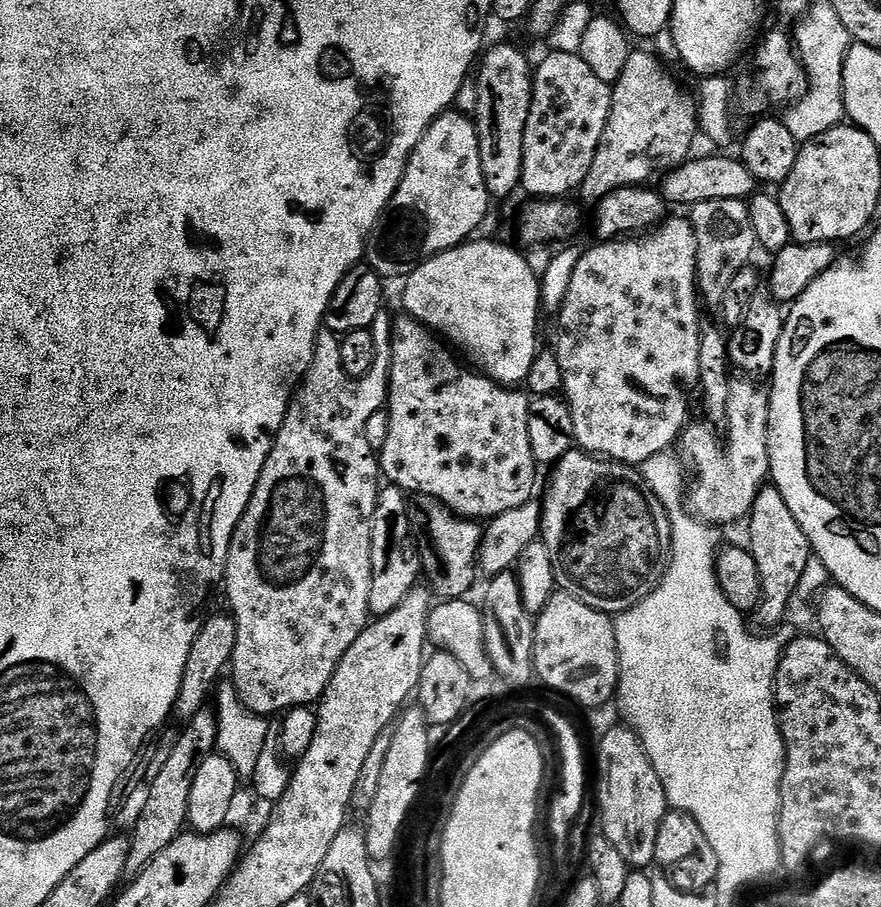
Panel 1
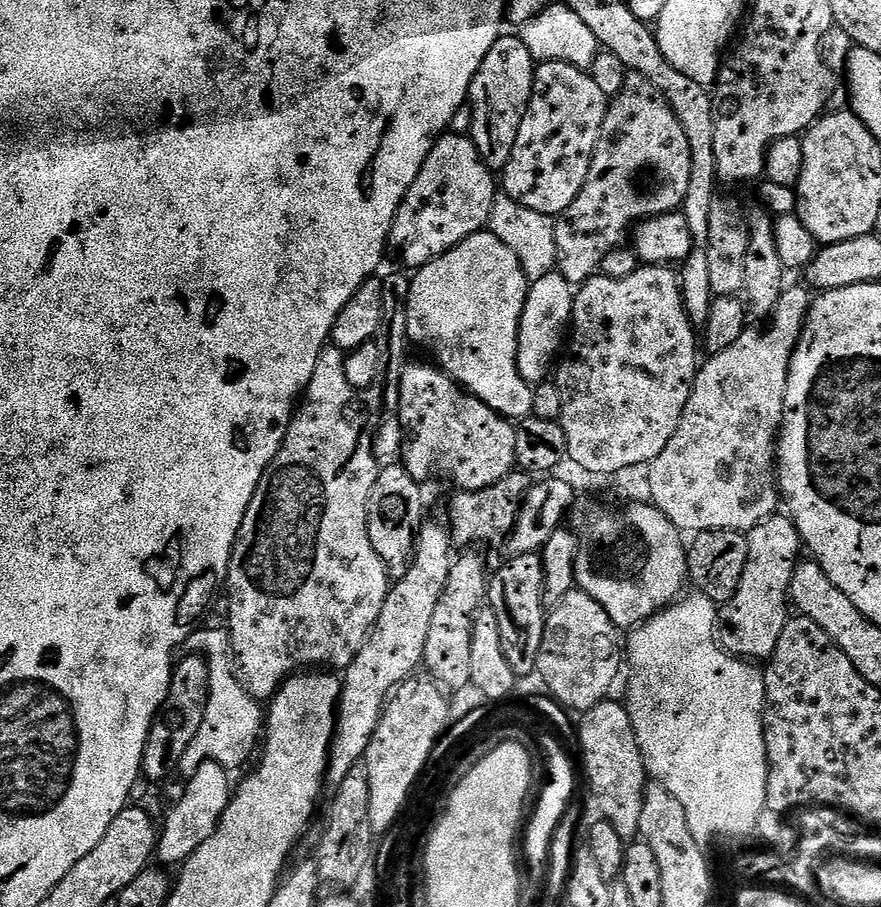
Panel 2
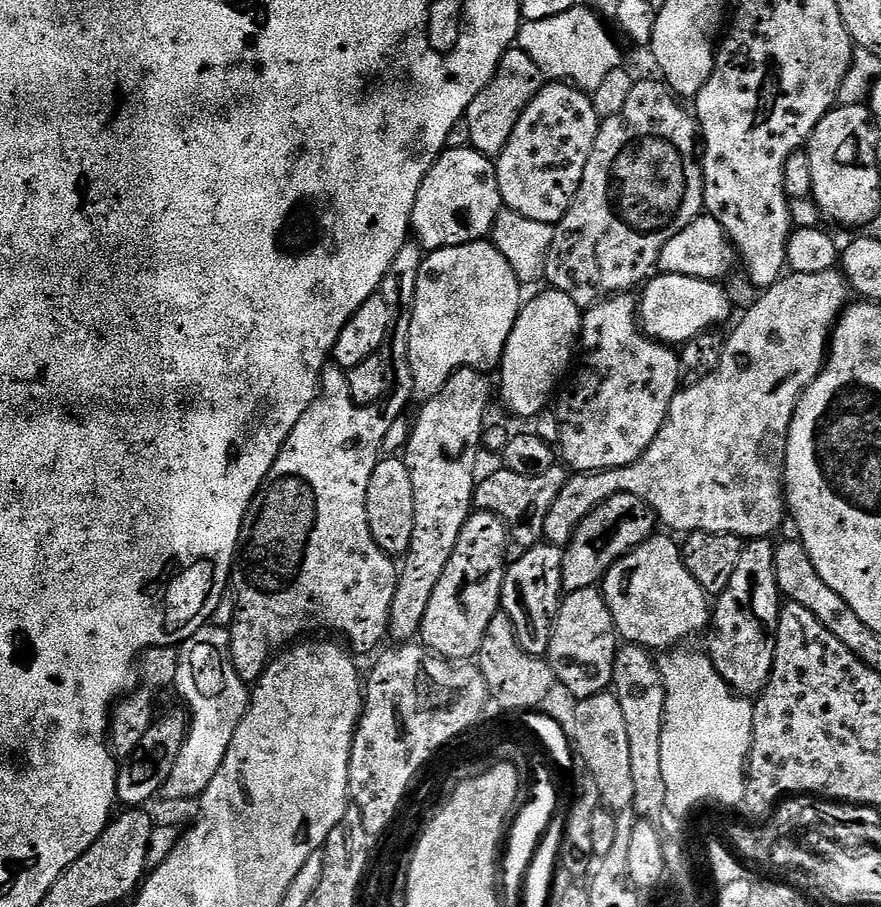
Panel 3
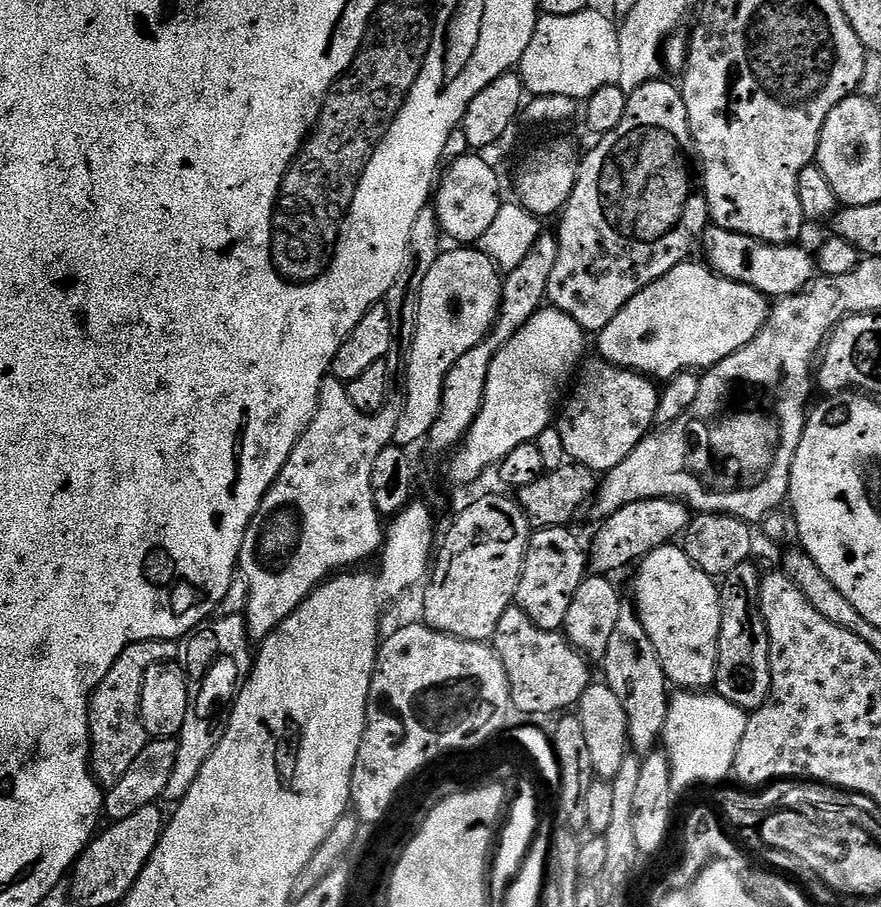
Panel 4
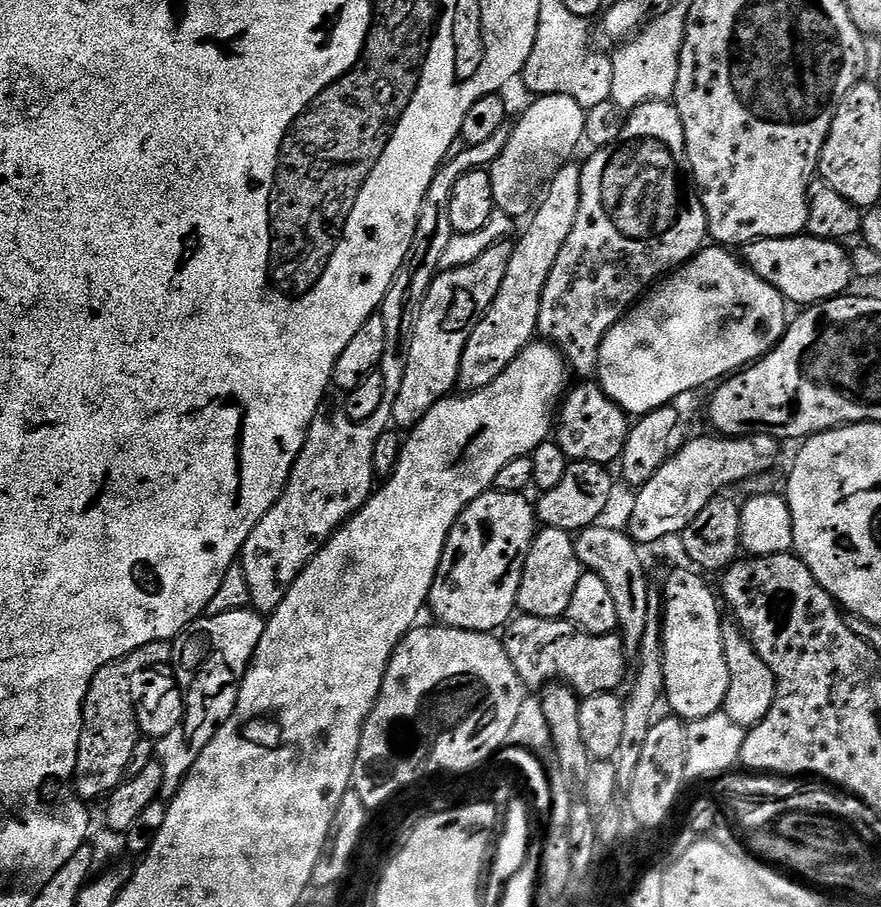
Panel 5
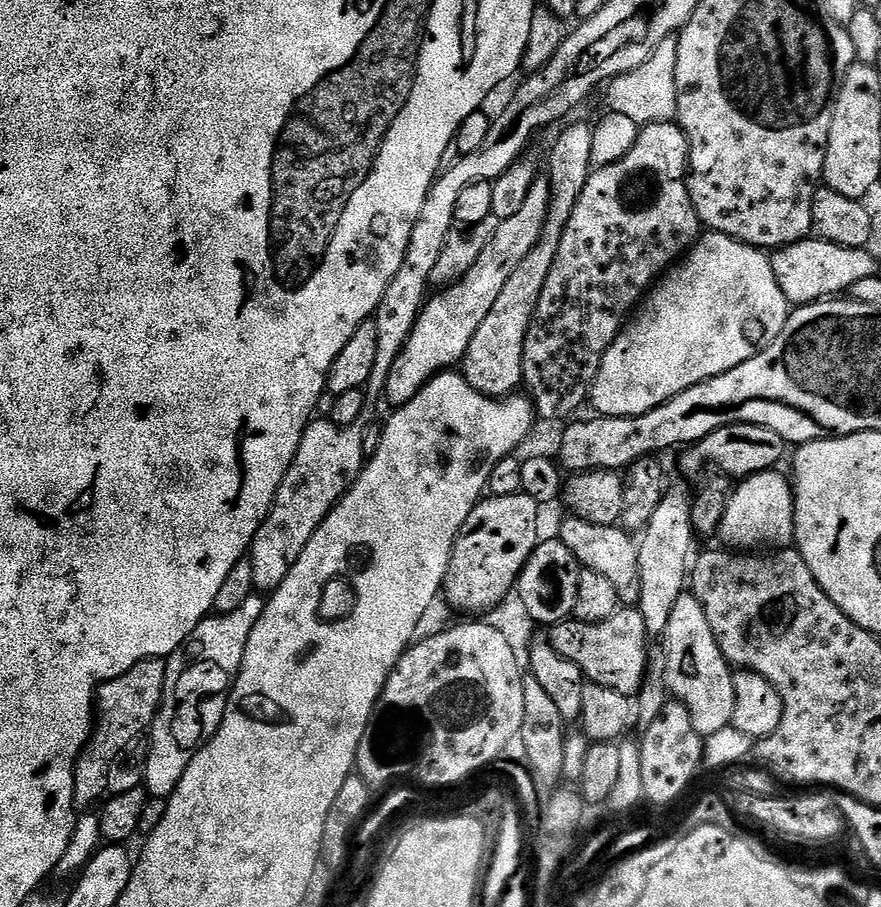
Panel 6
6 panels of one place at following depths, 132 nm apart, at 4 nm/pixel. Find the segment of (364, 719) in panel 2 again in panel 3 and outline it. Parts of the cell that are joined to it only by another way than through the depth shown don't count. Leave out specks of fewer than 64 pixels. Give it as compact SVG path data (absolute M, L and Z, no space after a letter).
M460 368L450 374L442 390L419 405L416 424L414 420L408 433L402 459L414 486L414 532L410 546L402 556L394 602L390 606L390 636L393 641L412 642L417 639L422 618L426 618L426 606L430 606L430 594L434 594L434 586L438 586L438 578L442 578L442 570L446 570L454 546L458 546L462 526L466 526L474 511L478 483L476 459L482 453L488 395L494 392L488 379L476 368Z

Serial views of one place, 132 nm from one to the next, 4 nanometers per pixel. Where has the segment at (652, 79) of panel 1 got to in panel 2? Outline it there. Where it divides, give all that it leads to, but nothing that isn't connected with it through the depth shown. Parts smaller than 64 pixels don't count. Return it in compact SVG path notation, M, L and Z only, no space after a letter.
M629 71L626 82L622 86L620 93L611 97L608 113L602 122L602 134L598 138L598 146L594 150L594 158L590 162L590 174L586 174L586 186L582 186L582 190L578 190L578 198L574 198L574 202L570 202L568 209L566 209L561 216L555 217L554 241L557 242L555 271L565 276L569 284L573 286L582 285L586 283L589 278L597 275L597 273L601 271L600 263L602 263L623 240L625 243L625 241L629 239L630 233L641 220L649 220L652 216L661 216L667 212L680 210L686 198L686 190L688 190L689 187L690 162L690 146L687 144L686 134L683 133L678 118L675 117L673 110L671 110L670 106L667 104L667 100L662 92L659 92L654 86L642 82L638 73Z

